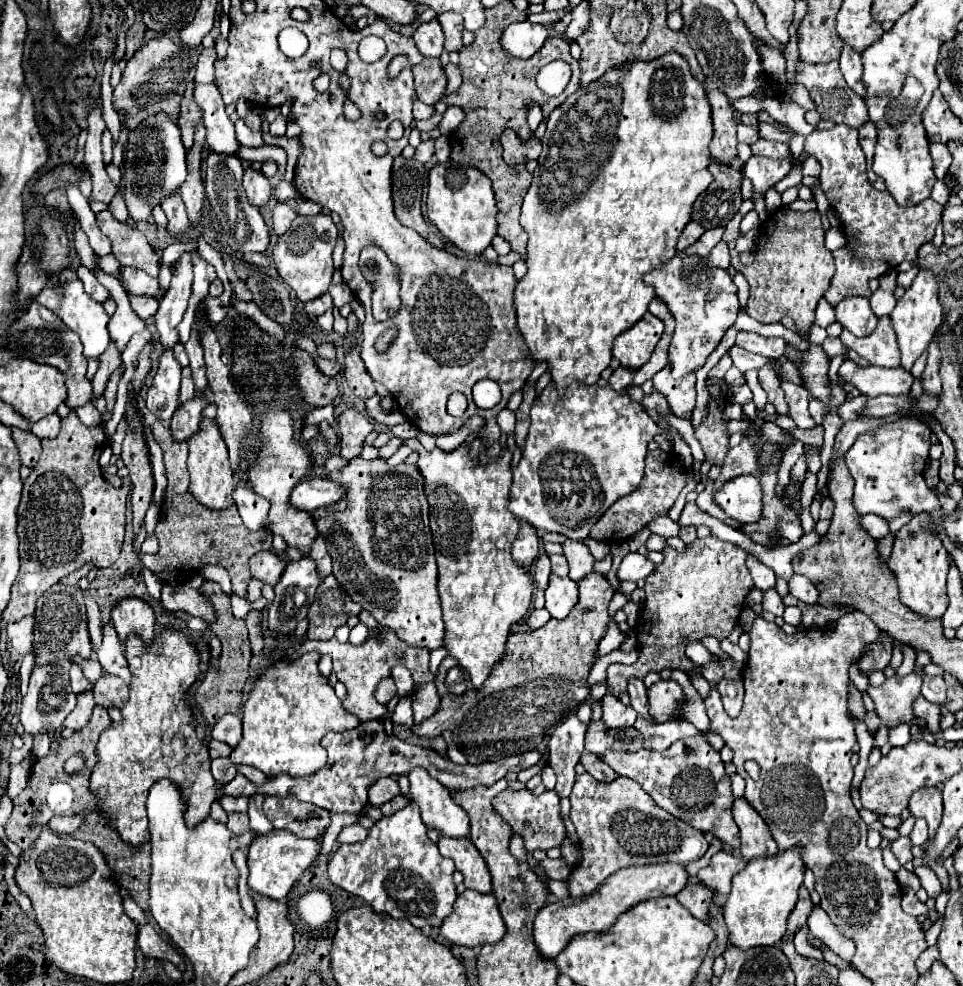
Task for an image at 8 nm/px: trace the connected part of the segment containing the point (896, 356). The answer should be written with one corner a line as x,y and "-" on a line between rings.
882,316
878,320
876,330
870,336
856,338
852,332
842,330
840,334
842,344
848,350
858,352
864,360
868,360
874,366
884,366
884,368
898,368
900,362
900,350
896,346
896,334
890,326
890,318

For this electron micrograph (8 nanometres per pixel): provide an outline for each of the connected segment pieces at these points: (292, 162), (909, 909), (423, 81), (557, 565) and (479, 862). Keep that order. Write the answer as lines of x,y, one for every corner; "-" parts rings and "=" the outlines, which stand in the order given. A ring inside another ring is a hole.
264,134
264,142
266,144
276,144
282,146
287,154
287,167
285,171
285,178
289,181
294,179
294,168
296,165
296,158
300,156
300,142
298,140
288,140
286,136
282,138
272,138
272,134
=
906,890
904,892
904,896
902,896
901,906
905,913
910,914
912,916
920,916
920,914
928,914
928,908
926,908
926,904
922,904
922,902
918,902
918,898
914,896
914,892
912,890
=
430,58
422,64
418,64
416,66
416,78
414,78
418,98
430,106
434,106
438,102
438,98
446,86
446,76
440,70
440,60
436,60
436,62
438,62
436,68
434,68
434,64
430,64
=
550,554
550,560
552,560
552,574
556,574
556,576
568,576
568,562
566,562
564,556
=
444,838
438,840
438,850
442,856
452,858
456,864
456,870
464,874
466,888
472,888
482,894
490,894
490,872
486,868
486,862
482,860
480,852
472,846
468,838

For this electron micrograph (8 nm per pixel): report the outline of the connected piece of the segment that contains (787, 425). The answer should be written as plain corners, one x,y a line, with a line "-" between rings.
762,411
757,414
757,417
767,422
772,422
785,431
790,431
796,427
795,422
788,415
768,415
765,411

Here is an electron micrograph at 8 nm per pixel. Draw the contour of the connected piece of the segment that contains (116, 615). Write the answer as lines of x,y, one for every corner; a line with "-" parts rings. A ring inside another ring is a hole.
124,598
112,610
112,622
122,644
126,644
130,634
138,634
144,644
154,642
154,612
138,598

